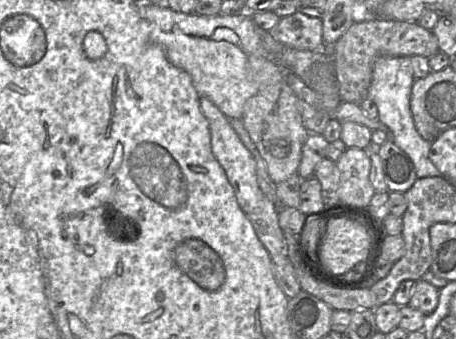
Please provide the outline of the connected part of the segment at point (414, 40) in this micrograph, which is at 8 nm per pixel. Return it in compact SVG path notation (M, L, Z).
M393 20L356 21L333 46L333 65L342 101L360 104L368 97L375 61L383 56L430 58L439 52L433 32L420 27L417 22Z

